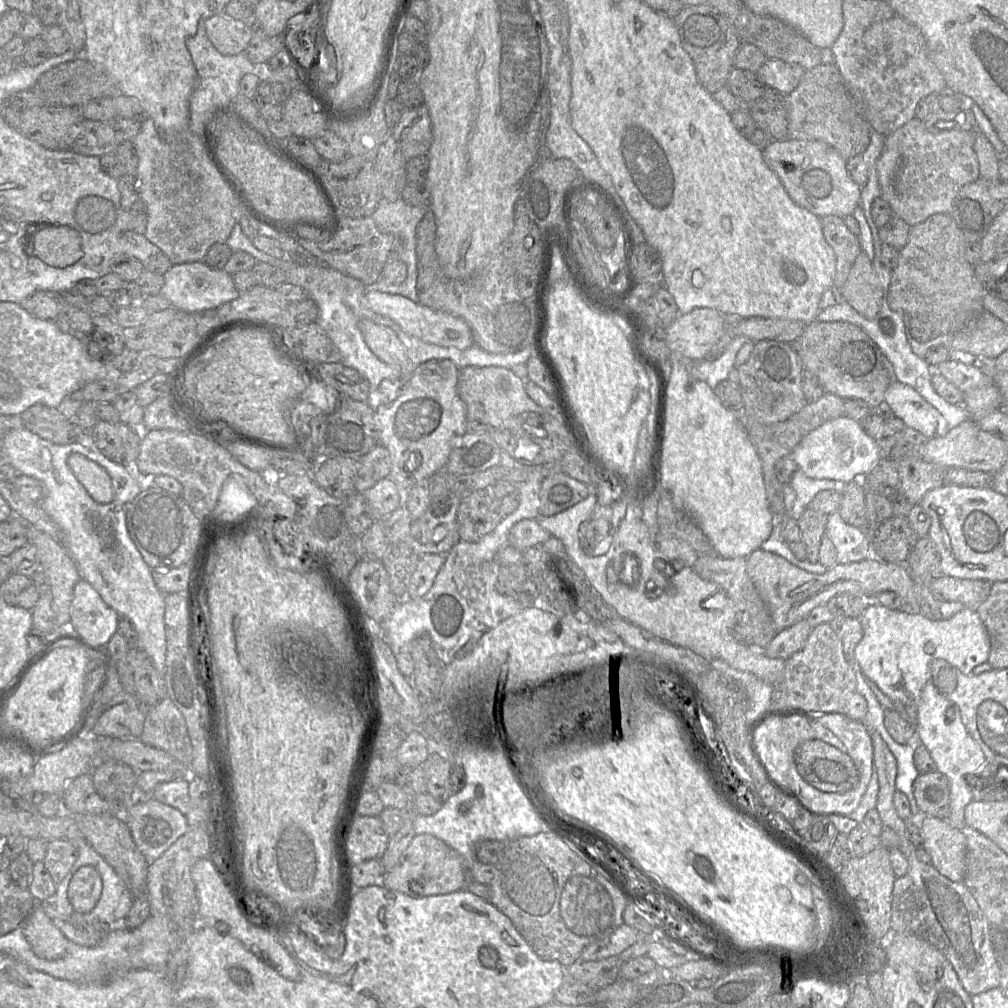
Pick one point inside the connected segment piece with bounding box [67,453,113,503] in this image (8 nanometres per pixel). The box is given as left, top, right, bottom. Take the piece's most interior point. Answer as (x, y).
(95, 479)

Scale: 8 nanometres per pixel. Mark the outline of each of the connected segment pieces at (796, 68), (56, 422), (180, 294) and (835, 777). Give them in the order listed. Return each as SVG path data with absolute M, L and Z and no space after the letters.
M767 59L757 73L766 86L782 94L789 94L798 86L805 71L797 63Z
M36 404L20 414L24 427L42 439L65 445L71 440L71 422L57 407Z
M204 260L172 265L164 274L164 285L159 293L170 301L172 307L186 312L216 309L225 303L232 302L240 294L231 274L224 269L210 267Z
M822 740L801 743L795 750L794 763L804 781L823 792L844 793L859 780L850 756Z

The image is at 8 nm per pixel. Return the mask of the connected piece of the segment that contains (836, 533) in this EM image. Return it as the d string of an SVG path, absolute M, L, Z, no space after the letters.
M838 511L827 516L825 533L835 547L837 563L858 562L871 555L865 531L846 523Z

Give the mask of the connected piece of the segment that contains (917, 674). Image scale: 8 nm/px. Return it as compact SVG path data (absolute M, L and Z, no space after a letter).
M871 600L859 617L863 637L854 655L863 674L893 702L918 702L922 688L931 680L930 664L934 659L944 659L964 674L972 673L974 667L988 661L990 639L976 610L965 607L949 619L932 620L919 612L906 608L892 610Z

